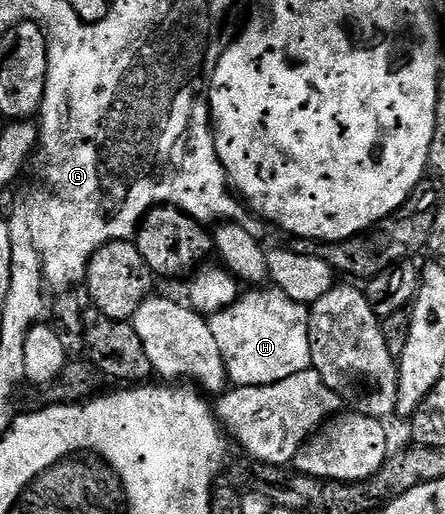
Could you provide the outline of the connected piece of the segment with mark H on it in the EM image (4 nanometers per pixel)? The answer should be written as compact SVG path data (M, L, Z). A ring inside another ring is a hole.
M279 291L248 292L237 297L230 307L208 317L208 326L222 353L229 382L233 386L269 385L311 369L309 306L299 305Z

